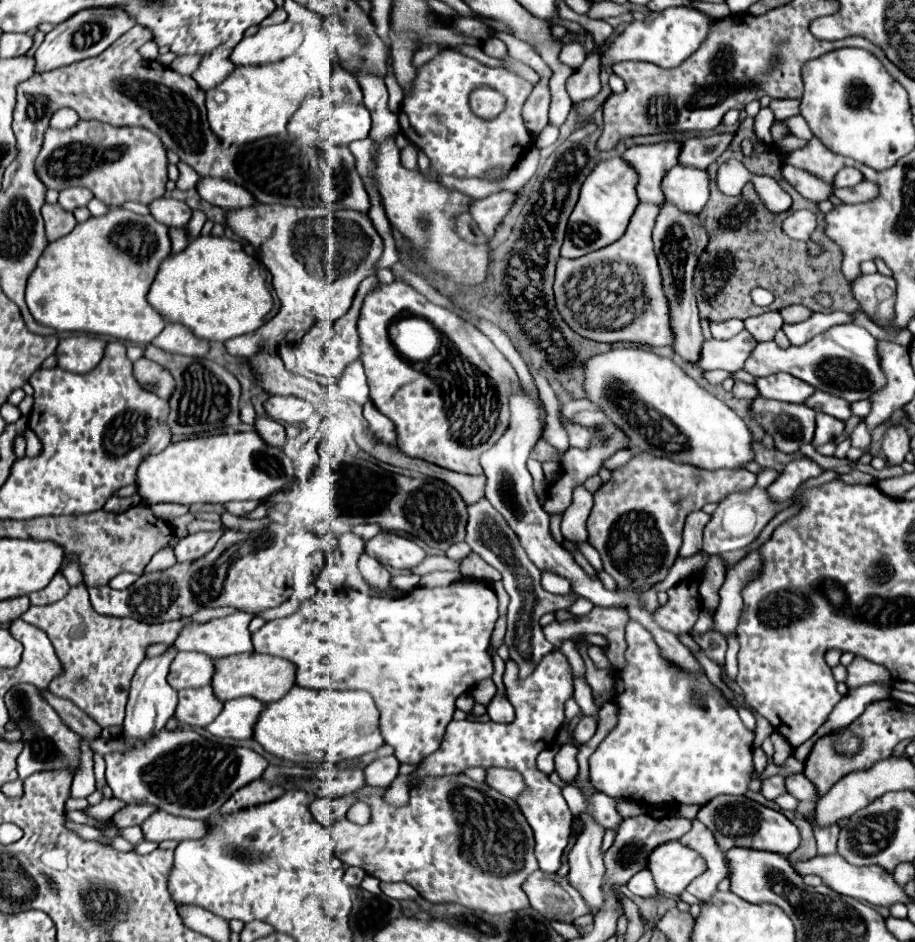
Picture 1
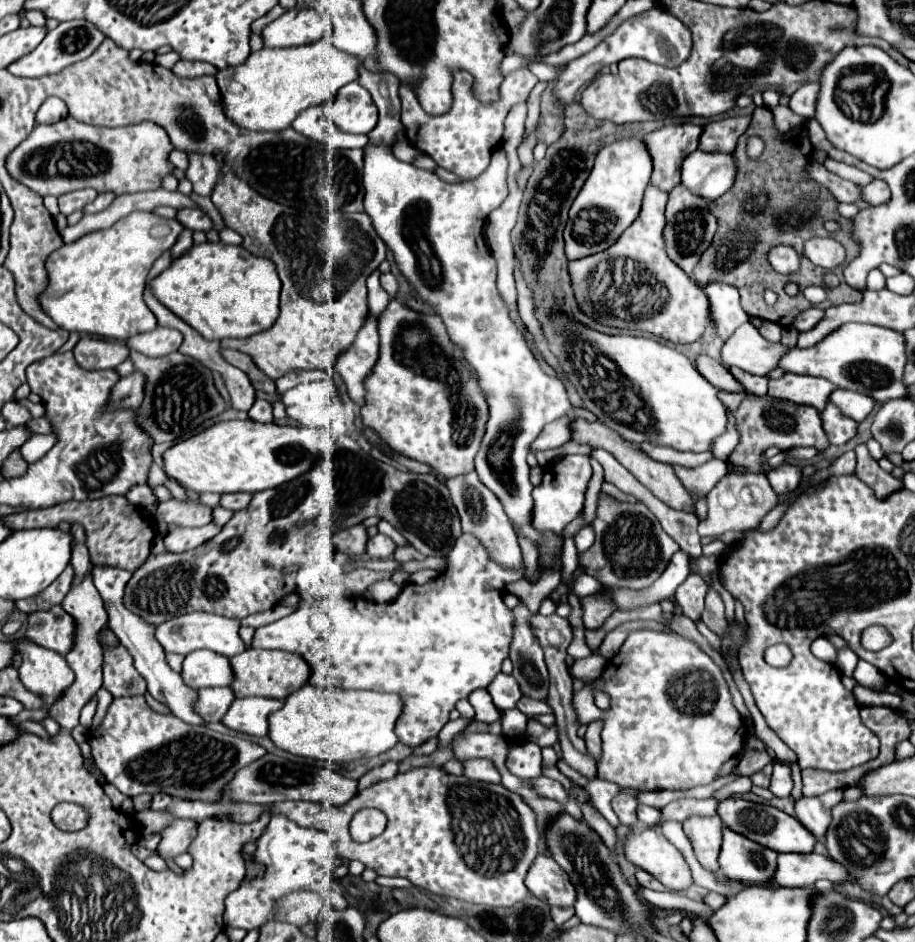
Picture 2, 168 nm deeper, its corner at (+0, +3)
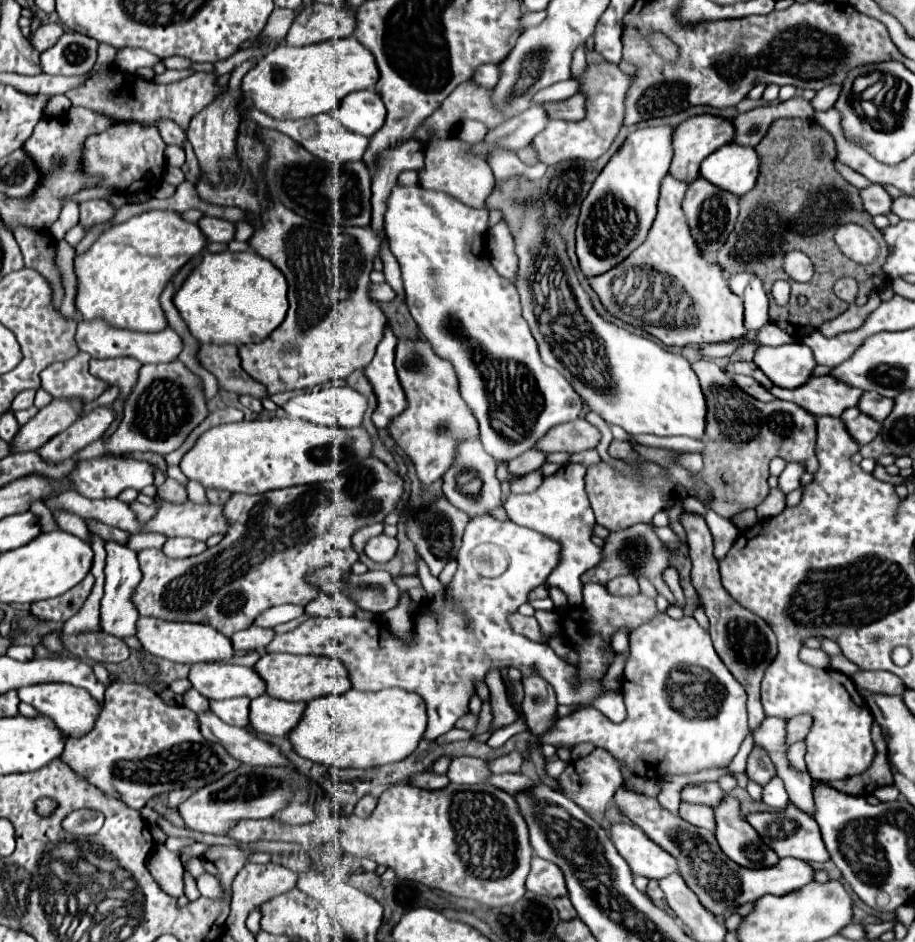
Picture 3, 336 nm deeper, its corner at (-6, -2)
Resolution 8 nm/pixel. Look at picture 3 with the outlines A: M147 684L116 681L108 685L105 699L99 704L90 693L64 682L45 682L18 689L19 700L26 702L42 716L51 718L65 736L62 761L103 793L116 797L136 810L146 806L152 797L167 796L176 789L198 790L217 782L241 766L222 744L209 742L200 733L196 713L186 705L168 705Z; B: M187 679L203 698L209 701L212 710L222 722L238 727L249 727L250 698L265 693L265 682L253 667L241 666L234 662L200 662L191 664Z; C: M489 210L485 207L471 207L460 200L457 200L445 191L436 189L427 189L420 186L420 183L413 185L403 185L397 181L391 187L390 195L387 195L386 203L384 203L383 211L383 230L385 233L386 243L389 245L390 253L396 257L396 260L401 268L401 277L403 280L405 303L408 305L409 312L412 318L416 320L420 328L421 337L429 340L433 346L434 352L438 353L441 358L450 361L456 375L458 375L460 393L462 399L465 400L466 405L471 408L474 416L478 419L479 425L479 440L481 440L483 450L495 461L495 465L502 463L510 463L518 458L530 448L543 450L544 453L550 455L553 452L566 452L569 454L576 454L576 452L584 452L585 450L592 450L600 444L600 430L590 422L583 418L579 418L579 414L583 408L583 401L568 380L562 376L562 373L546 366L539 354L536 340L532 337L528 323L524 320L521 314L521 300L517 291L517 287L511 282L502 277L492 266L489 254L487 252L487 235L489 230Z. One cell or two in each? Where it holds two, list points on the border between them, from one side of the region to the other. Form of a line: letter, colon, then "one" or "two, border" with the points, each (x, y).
A: two, border (102, 704), (92, 729), (80, 737), (65, 737)
B: two, border (249, 698), (246, 696), (235, 696), (208, 700)
C: two, border (578, 417), (569, 422), (555, 425), (536, 443), (536, 446)

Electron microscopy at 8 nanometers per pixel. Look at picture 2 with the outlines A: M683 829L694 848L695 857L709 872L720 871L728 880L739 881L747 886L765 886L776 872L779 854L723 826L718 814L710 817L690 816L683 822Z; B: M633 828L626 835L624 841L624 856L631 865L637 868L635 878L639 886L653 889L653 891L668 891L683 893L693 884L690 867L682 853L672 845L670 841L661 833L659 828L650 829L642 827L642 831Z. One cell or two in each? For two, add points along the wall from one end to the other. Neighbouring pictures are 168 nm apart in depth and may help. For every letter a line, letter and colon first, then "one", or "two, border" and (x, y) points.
A: two, border (723, 826), (717, 856), (720, 870)
B: two, border (637, 869), (641, 868), (652, 874), (667, 890)

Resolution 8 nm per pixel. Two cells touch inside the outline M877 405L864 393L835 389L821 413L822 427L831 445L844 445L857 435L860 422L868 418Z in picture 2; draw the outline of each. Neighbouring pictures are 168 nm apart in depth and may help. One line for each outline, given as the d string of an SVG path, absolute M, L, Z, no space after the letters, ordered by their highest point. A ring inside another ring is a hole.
M835 389L830 396L829 402L840 408L844 415L852 417L858 424L868 418L877 402L864 393L849 389Z
M832 402L826 404L821 413L822 427L831 445L841 446L850 441L859 430L859 424L852 417L842 413Z

